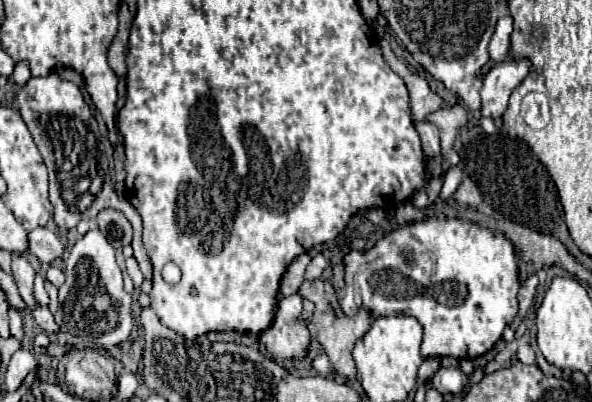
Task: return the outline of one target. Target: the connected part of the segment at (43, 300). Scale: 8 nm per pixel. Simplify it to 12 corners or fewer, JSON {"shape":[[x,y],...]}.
{"shape":[[43,276],[35,278],[35,298],[41,306],[49,306],[49,294]]}

